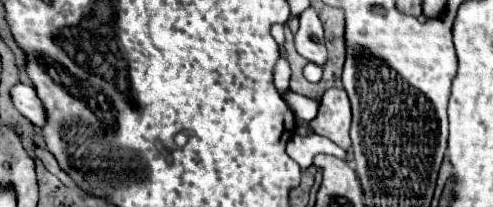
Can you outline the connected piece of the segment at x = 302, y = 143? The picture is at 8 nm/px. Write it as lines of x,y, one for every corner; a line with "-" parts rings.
311,133
311,135
293,135
287,143
287,153
293,161
301,165
301,169
307,169
313,163
313,157
317,153
329,153
339,159
347,159
347,151
335,145
331,139

